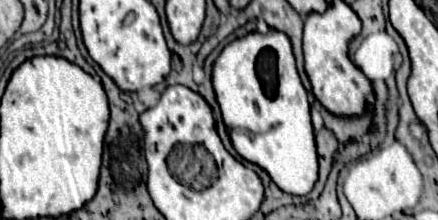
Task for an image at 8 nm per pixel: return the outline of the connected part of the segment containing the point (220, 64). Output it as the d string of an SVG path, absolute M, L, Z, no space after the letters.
M271 29L265 35L253 31L245 37L233 39L215 59L211 83L235 151L245 161L255 163L267 171L267 175L281 191L289 195L307 195L317 181L317 151L309 115L309 99L295 67L295 55L289 37L283 31Z

